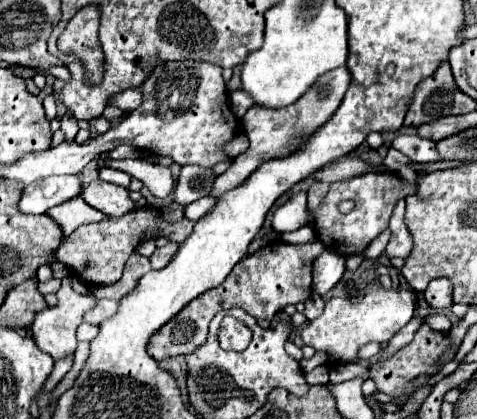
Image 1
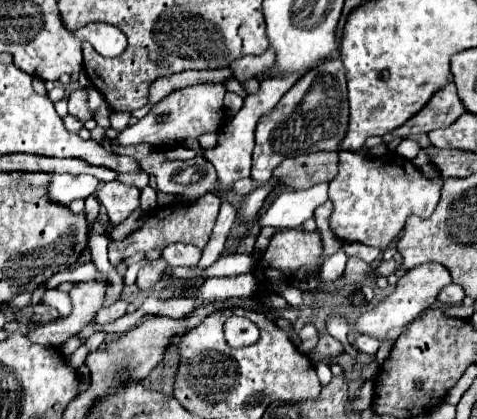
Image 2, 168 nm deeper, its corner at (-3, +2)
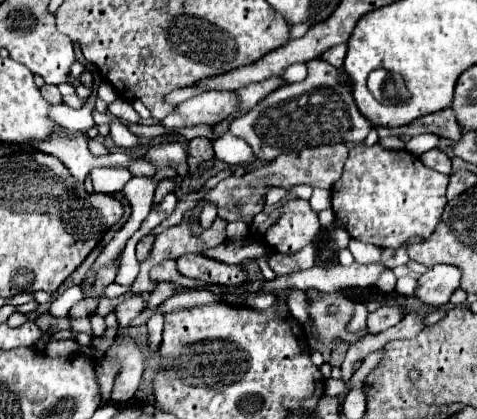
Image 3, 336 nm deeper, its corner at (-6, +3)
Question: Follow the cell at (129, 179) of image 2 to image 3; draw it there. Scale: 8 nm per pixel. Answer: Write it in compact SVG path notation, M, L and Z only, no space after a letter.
M140 160L140 162L134 162L132 166L130 166L130 174L132 176L154 176L154 166L152 164L148 164L148 162L144 162L144 160Z

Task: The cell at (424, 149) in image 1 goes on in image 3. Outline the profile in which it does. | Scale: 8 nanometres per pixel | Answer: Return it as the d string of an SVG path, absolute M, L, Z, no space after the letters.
M418 134L418 136L414 136L414 138L410 138L406 142L406 152L414 154L414 156L422 156L424 152L432 150L436 144L438 144L438 136L434 136L434 134Z

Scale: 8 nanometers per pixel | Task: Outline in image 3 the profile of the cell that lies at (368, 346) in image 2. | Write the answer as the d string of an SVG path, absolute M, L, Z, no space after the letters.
M382 306L368 314L368 330L370 334L380 334L386 328L398 324L402 320L402 308L400 306Z

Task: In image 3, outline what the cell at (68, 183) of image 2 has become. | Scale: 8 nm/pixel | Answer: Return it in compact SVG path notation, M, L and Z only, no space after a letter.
M94 168L90 172L90 180L96 192L112 194L120 192L122 186L132 178L128 168Z

